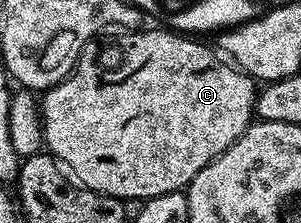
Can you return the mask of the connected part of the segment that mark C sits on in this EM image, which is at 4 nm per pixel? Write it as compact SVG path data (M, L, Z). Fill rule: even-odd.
M151 28L148 32L143 32L144 30L123 30L118 34L108 35L111 36L108 40L90 40L83 48L71 75L66 76L62 82L54 84L52 88L48 88L42 93L43 144L46 151L54 156L60 164L64 165L66 171L82 187L91 188L102 196L115 196L121 201L129 198L141 198L149 201L155 196L167 195L170 192L186 189L192 178L211 160L216 160L229 146L233 146L233 142L237 142L237 138L241 138L241 134L245 134L245 130L253 122L255 97L257 95L256 81L246 72L240 72L234 64L220 58L214 51L211 53L205 45L198 44L195 41L198 39L164 28Z

